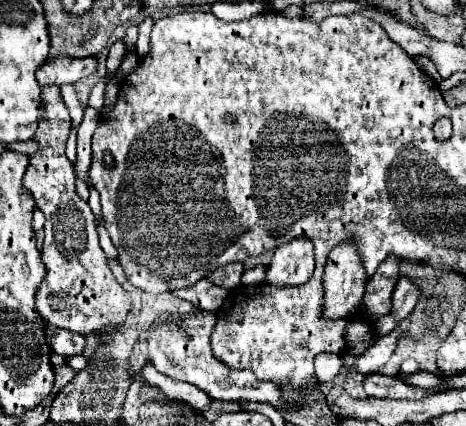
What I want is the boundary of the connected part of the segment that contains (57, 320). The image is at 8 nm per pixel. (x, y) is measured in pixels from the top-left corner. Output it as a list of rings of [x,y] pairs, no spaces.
[[[44,87],[42,89],[42,105],[44,105],[44,113],[40,115],[38,121],[38,129],[34,135],[34,141],[38,143],[38,151],[28,155],[28,169],[24,175],[24,187],[26,191],[34,197],[36,207],[44,213],[46,217],[46,225],[44,225],[44,247],[42,247],[42,263],[46,267],[46,277],[38,289],[36,295],[36,307],[38,313],[42,315],[42,319],[58,329],[68,329],[80,335],[100,335],[100,333],[112,333],[116,331],[120,325],[124,325],[126,315],[130,311],[130,299],[126,295],[126,291],[120,287],[120,283],[116,283],[106,255],[98,243],[98,233],[96,233],[96,225],[94,225],[94,217],[92,211],[88,207],[86,201],[82,201],[76,193],[76,175],[74,175],[74,167],[68,161],[64,149],[66,149],[66,139],[72,127],[68,109],[62,101],[60,89],[58,87]]]

